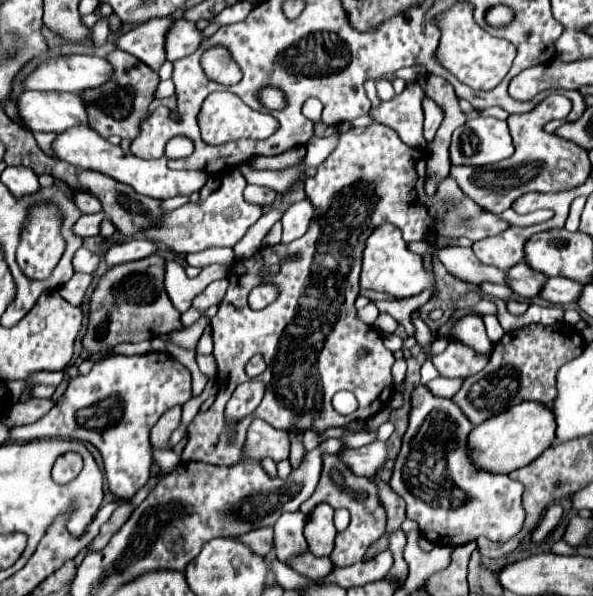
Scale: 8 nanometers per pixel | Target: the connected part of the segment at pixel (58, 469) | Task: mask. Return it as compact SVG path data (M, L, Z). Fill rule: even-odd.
M68 451L66 455L58 457L54 467L52 467L52 479L60 485L72 481L78 473L82 471L82 457L78 453L72 453Z

